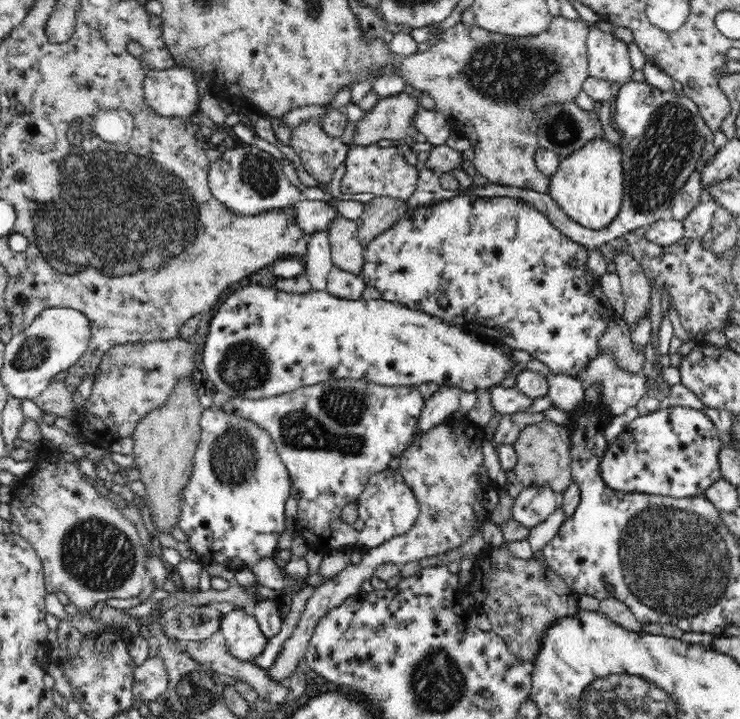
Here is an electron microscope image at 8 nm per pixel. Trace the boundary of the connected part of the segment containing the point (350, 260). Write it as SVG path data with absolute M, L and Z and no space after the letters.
M334 198L326 201L334 207L336 218L326 228L326 234L331 246L334 267L362 277L364 270L364 249L357 235L357 221L341 215L334 203Z

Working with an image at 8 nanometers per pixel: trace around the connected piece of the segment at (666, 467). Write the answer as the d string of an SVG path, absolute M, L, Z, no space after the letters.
M671 406L664 410L638 415L622 428L614 440L608 442L604 456L598 464L598 477L607 487L620 492L639 492L646 495L662 495L674 498L704 495L704 490L720 480L720 439L718 429L708 419L708 415L694 408Z

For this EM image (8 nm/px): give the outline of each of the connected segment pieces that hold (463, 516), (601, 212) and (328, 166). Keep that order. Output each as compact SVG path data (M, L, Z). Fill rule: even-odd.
M450 418L428 429L396 458L396 469L411 486L420 503L420 516L416 524L402 536L395 536L380 546L363 550L361 562L348 565L333 579L314 589L298 624L293 628L292 636L285 640L276 660L266 670L272 681L281 684L294 674L298 662L305 658L307 646L320 619L340 606L350 595L358 593L362 582L375 574L381 564L394 563L400 566L458 548L490 520L492 509L498 502L498 492L502 488L494 484L488 475L488 468L484 466L482 442L486 436L486 429L472 424L470 420Z
M596 136L568 158L561 159L558 172L551 176L549 195L584 228L602 230L620 212L624 188L622 159L620 143L615 145L603 136Z
M321 118L305 120L292 133L289 144L301 158L304 168L324 193L330 193L329 184L334 171L346 158L349 145L341 139L328 137L322 131Z

